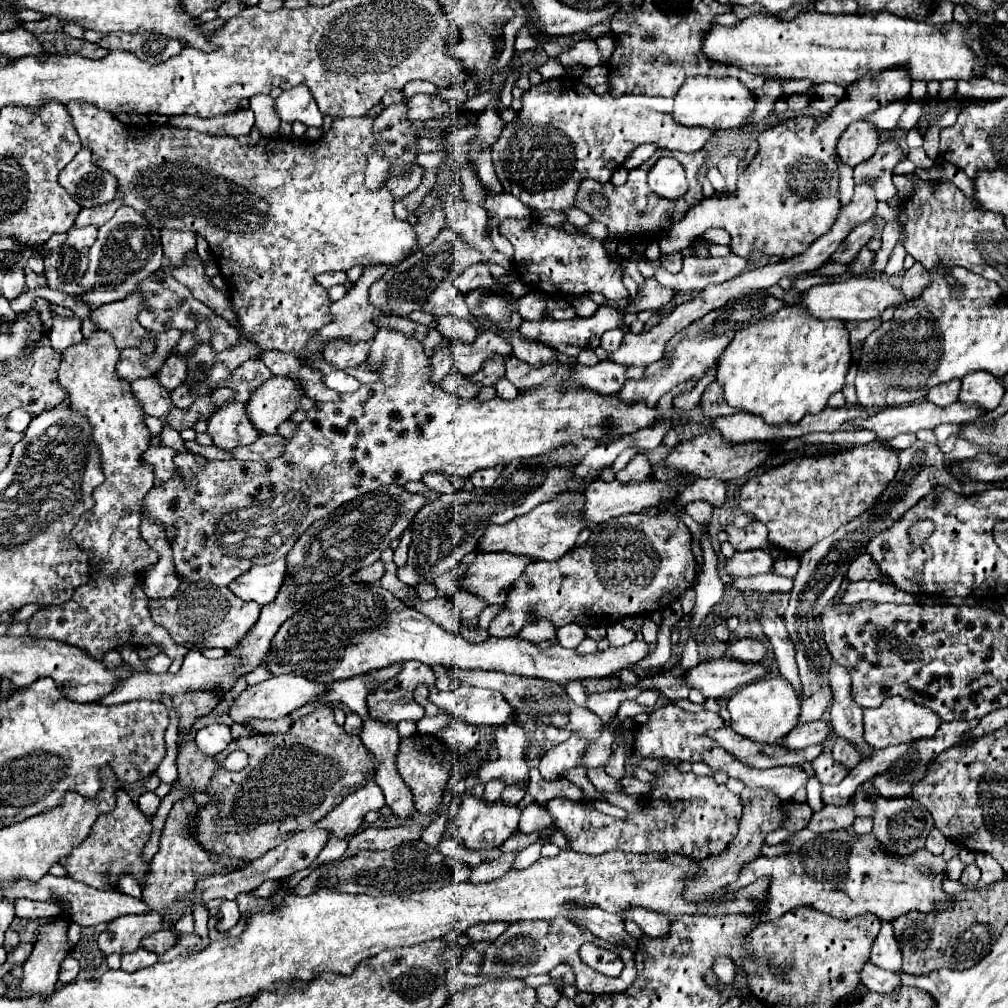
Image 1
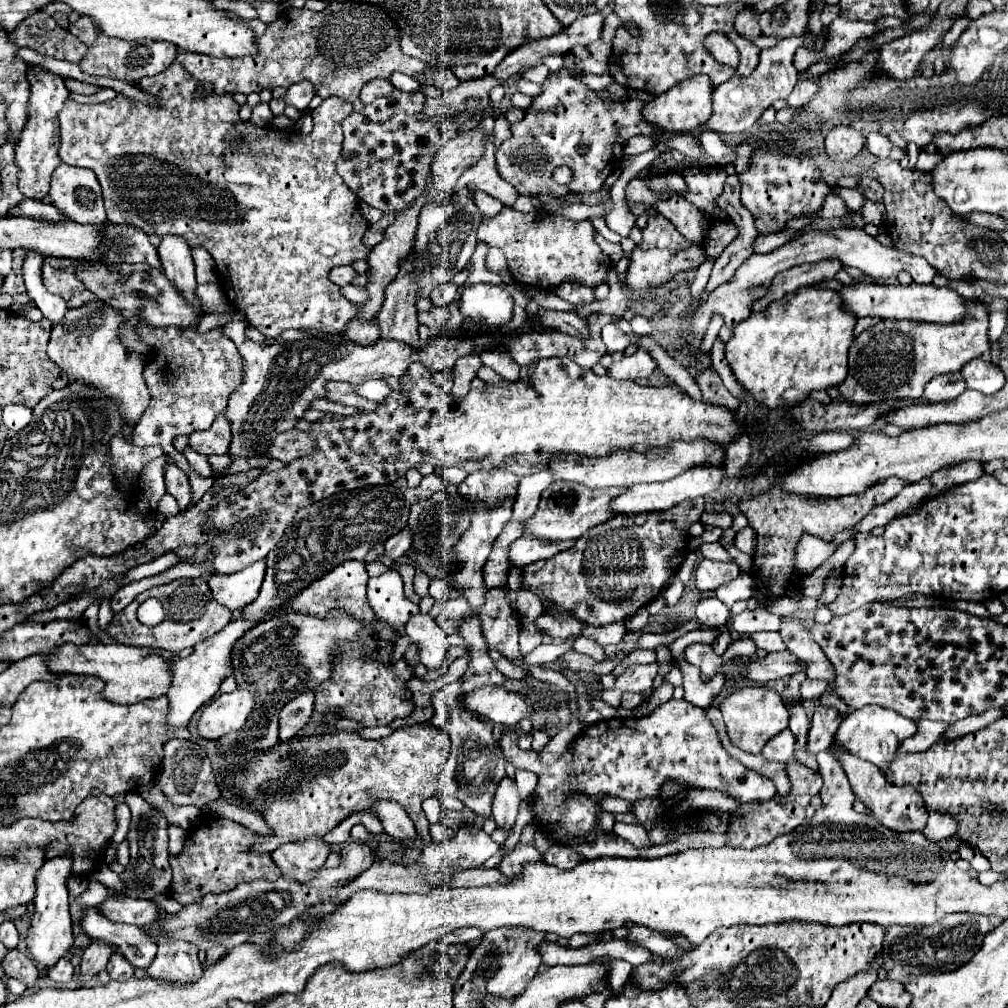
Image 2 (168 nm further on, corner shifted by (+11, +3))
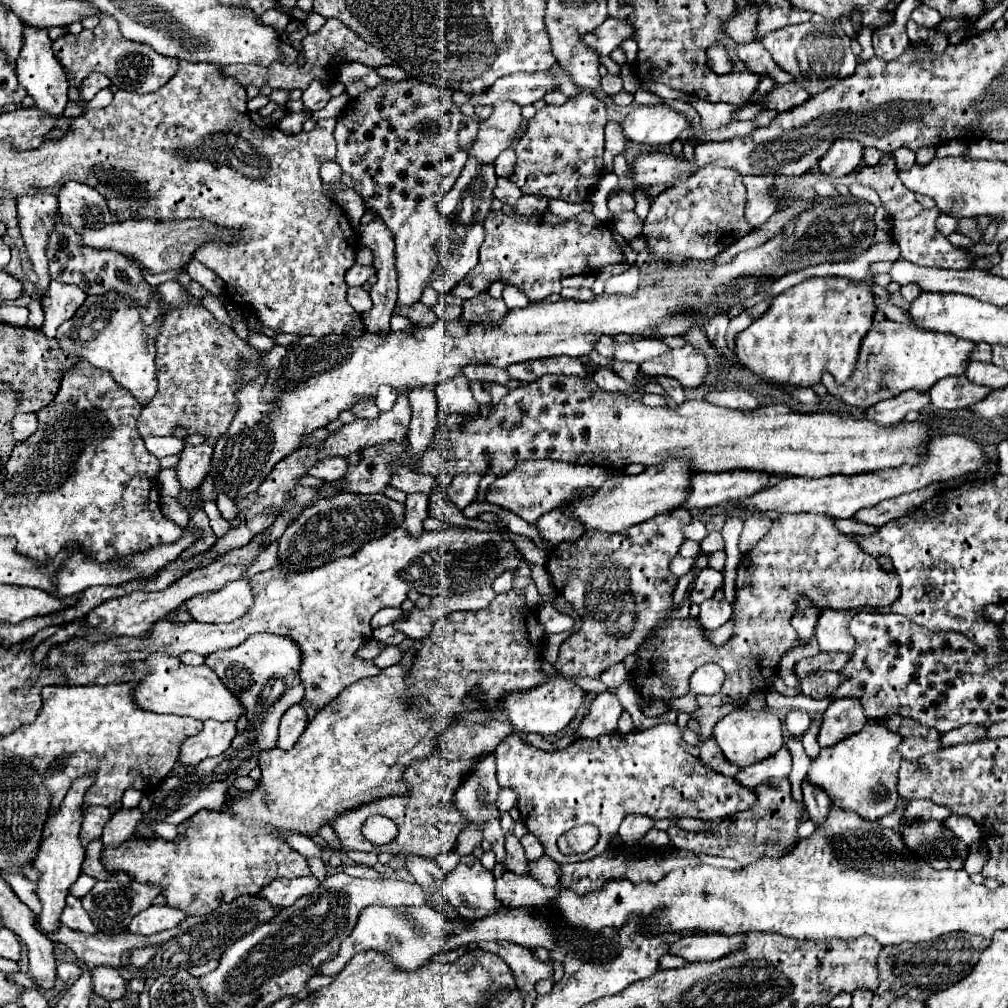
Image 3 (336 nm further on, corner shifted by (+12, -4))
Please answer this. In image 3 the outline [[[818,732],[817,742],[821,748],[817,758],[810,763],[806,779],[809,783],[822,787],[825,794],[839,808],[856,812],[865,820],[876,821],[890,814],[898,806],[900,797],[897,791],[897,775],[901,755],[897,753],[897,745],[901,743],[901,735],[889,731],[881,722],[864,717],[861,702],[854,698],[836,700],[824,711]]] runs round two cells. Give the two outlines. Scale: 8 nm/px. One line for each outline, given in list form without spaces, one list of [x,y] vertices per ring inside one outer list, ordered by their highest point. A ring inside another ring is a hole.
[[[854,698],[836,700],[824,711],[818,732],[820,748],[830,748],[851,734],[857,734],[868,721],[861,702]]]
[[[868,719],[857,734],[847,736],[830,748],[821,748],[817,758],[810,763],[806,779],[822,787],[837,807],[856,812],[865,820],[876,821],[894,811],[900,802],[897,791],[901,762],[897,745],[900,743],[901,735],[889,731],[881,722]]]

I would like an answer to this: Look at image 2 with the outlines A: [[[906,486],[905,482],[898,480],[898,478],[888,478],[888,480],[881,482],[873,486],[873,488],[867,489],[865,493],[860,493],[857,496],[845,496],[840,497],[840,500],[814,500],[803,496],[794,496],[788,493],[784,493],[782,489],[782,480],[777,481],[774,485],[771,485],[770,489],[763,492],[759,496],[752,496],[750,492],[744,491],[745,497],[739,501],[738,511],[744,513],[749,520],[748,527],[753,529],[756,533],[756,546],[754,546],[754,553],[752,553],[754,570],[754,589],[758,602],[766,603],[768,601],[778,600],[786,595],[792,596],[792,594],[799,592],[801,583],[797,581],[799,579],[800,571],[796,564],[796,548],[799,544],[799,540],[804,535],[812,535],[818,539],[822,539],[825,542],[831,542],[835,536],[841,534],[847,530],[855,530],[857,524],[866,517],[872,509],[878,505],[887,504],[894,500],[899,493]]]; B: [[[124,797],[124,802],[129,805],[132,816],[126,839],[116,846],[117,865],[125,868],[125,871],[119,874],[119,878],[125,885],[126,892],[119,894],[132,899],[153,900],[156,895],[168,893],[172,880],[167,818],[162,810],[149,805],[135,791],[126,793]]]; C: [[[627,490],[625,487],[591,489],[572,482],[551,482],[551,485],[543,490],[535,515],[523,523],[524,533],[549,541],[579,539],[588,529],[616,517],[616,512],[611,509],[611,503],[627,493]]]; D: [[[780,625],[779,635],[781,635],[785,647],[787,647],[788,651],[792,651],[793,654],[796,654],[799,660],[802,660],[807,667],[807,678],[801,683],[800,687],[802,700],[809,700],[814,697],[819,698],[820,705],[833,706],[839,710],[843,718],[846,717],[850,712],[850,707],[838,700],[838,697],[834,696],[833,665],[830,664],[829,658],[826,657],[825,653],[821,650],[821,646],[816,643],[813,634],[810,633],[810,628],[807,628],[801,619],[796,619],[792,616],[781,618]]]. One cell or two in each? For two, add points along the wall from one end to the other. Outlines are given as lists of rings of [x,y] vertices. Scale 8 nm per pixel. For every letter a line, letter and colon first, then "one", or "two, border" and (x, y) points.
A: one
B: two, border (126, 838), (129, 861), (123, 867)
C: one
D: two, border (807, 678), (822, 679), (827, 684), (820, 698)

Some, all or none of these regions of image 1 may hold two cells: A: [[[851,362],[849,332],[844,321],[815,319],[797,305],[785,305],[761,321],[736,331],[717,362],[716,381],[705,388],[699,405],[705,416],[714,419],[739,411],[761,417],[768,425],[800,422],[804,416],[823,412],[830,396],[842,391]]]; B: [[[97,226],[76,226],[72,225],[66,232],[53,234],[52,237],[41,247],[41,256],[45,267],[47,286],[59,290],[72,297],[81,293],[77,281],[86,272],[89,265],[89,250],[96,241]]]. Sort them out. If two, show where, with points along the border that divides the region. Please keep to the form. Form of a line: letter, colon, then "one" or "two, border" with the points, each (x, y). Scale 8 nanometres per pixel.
A: two, border (714, 381), (720, 386), (720, 394), (723, 400), (737, 410)
B: one

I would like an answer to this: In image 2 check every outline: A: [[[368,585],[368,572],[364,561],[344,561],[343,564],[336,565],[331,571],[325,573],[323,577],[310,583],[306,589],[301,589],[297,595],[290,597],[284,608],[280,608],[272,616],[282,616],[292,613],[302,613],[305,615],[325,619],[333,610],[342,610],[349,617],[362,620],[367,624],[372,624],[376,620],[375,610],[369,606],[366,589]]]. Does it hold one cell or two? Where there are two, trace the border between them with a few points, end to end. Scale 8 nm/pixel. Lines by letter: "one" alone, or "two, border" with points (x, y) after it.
A: one

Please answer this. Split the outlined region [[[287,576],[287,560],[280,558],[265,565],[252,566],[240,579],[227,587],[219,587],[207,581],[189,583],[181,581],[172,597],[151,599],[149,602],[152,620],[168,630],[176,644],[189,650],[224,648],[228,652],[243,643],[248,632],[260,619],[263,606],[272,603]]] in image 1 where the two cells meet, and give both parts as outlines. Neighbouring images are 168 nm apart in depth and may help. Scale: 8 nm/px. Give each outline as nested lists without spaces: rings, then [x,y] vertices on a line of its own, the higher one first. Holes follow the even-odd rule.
[[[280,558],[272,563],[252,566],[227,588],[232,589],[232,592],[242,600],[258,602],[263,607],[276,599],[286,576],[287,560]]]
[[[181,581],[172,597],[151,599],[149,602],[152,620],[168,630],[176,644],[189,650],[224,648],[228,652],[243,643],[248,632],[260,619],[263,607],[258,602],[244,601],[227,587],[219,587],[207,581],[189,583]]]

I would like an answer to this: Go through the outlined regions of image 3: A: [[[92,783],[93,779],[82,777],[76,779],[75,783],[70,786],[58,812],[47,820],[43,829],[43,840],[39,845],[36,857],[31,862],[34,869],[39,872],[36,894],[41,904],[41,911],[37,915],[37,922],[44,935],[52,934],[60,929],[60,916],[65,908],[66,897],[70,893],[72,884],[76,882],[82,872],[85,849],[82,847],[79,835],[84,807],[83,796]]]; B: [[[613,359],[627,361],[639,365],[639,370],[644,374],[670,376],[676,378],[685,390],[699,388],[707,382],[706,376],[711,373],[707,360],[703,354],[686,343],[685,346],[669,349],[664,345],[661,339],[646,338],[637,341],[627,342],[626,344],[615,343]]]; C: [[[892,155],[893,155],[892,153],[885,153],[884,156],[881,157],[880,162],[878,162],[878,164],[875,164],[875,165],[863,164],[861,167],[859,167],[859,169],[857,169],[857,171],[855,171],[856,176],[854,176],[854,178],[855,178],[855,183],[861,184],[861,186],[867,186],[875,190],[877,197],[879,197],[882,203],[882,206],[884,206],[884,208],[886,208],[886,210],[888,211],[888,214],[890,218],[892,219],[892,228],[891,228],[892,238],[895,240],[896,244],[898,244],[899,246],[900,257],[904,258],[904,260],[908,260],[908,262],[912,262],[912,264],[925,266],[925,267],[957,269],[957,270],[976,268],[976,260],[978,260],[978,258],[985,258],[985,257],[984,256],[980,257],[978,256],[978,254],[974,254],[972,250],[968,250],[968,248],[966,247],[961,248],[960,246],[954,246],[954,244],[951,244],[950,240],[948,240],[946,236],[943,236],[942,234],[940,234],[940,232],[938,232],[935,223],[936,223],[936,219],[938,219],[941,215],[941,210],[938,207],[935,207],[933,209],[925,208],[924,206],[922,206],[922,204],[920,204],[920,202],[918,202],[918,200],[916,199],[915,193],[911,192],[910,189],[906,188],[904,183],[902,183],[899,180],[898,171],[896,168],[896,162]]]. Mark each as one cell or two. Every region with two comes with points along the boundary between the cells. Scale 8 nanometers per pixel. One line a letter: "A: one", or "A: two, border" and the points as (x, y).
A: one
B: two, border (669, 351), (645, 359), (638, 364)
C: one

